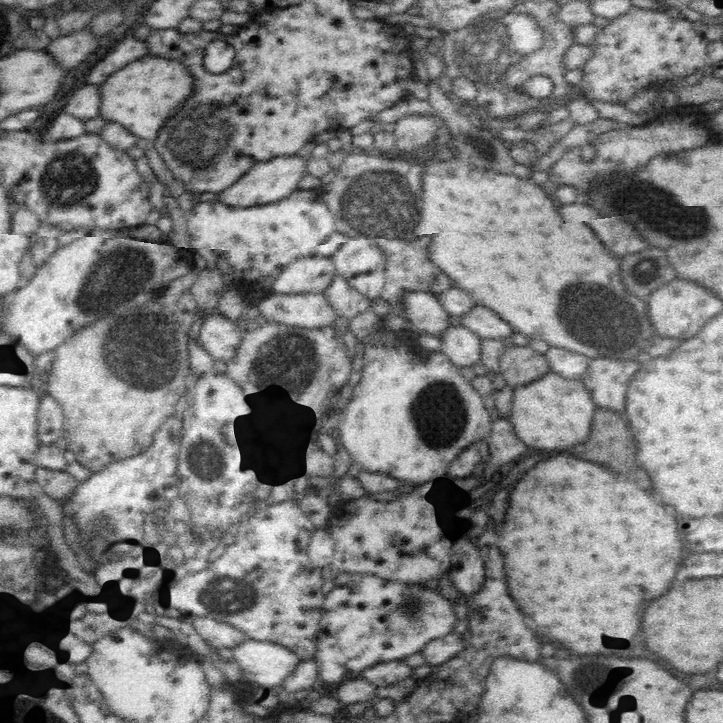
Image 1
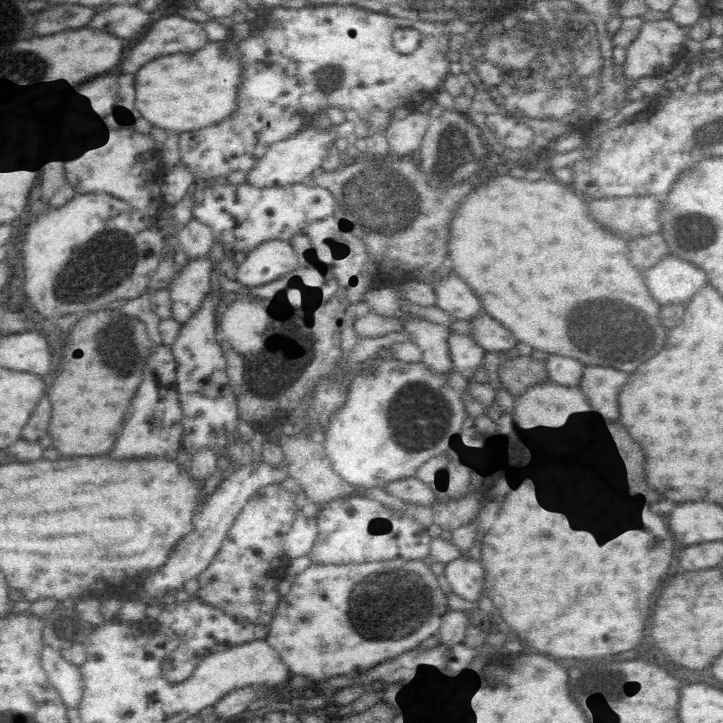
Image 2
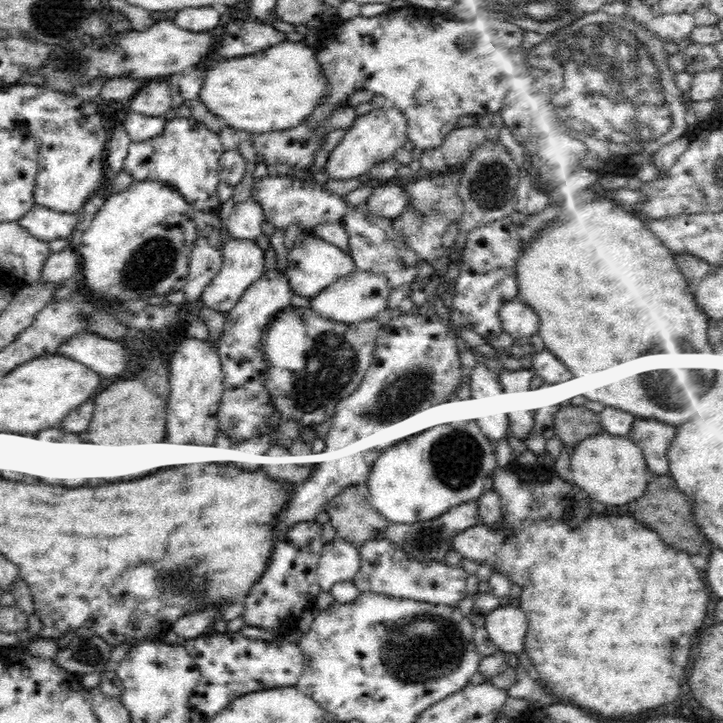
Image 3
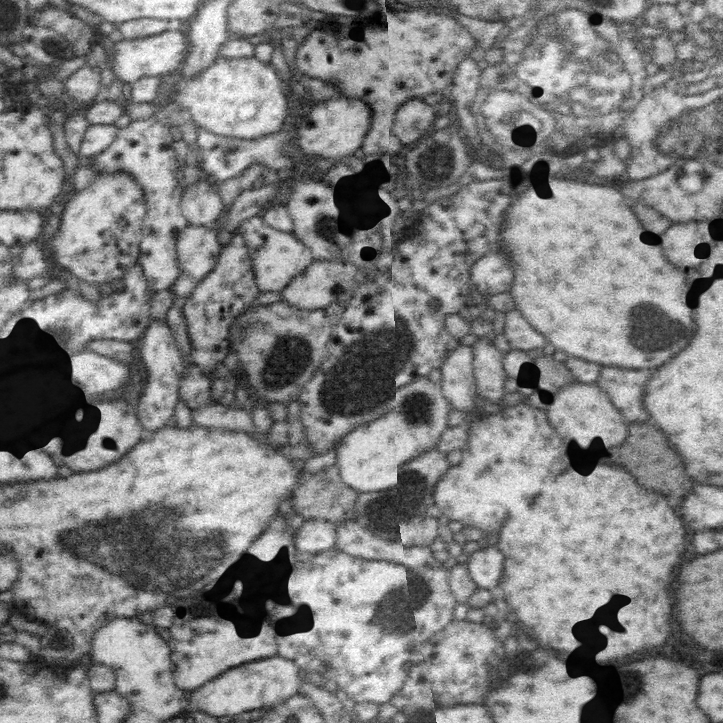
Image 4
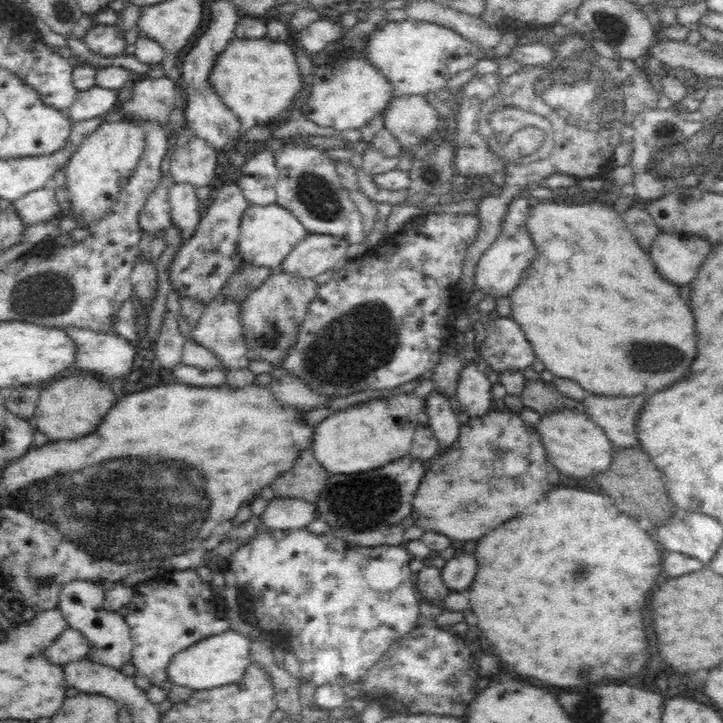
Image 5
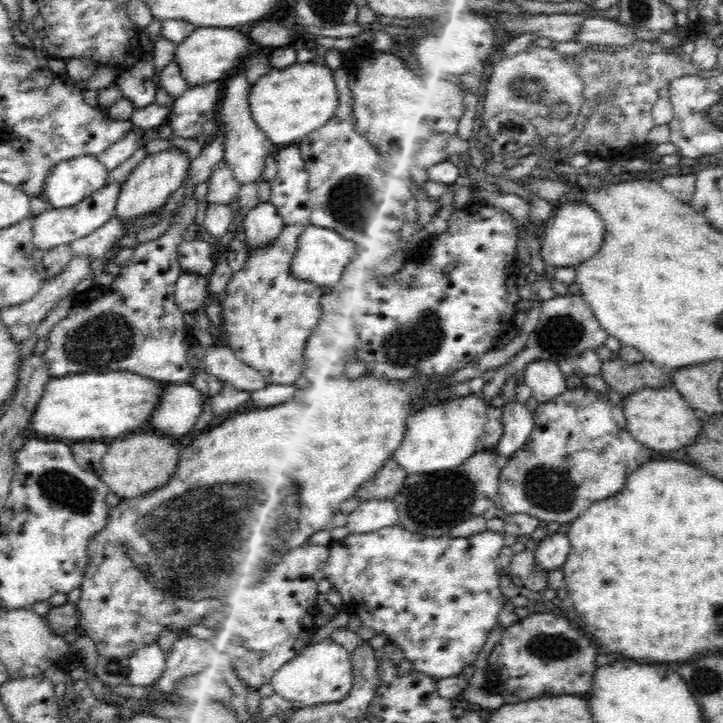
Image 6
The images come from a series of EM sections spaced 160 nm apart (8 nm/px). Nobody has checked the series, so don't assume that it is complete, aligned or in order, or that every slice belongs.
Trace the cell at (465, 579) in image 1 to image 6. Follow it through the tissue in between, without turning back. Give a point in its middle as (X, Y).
(552, 551)

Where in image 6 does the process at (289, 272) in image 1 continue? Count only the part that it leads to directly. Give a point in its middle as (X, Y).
(322, 254)

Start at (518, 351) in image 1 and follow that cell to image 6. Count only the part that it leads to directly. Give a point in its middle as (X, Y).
(617, 374)

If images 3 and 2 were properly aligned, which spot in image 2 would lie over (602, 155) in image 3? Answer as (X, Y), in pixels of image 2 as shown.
(557, 135)

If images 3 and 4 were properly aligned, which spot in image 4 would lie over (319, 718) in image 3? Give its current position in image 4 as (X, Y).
(296, 685)

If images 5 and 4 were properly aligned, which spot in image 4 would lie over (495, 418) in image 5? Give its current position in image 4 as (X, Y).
(520, 406)

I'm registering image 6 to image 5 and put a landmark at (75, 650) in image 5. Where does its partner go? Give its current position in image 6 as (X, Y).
(168, 694)

